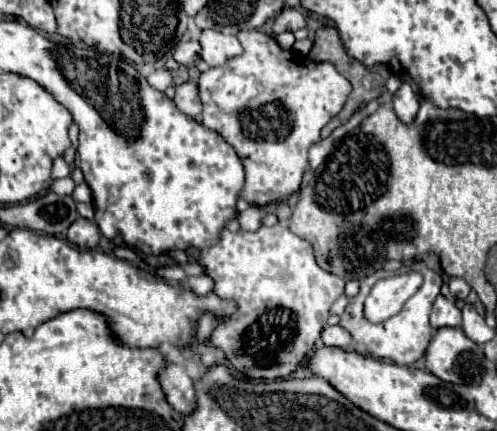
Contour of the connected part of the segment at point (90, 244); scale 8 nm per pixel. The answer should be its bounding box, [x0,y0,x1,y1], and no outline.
[68,218,100,250]

